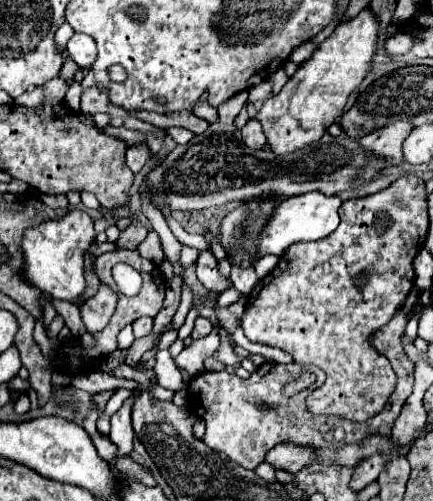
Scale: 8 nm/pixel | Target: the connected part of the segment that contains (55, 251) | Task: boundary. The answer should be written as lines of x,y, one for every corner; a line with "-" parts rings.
73,209
61,219
45,221
39,223
31,229
25,229
23,239
19,243
21,253
23,253
23,265
21,265
21,277
37,287
39,291
65,299
65,301
75,301
83,289
85,289
85,253
89,245
95,239
93,231
93,219
81,211

